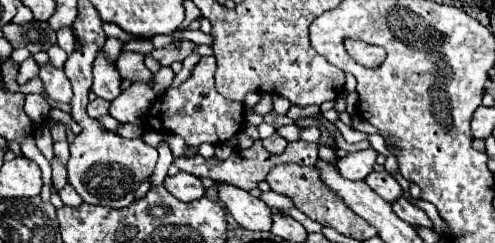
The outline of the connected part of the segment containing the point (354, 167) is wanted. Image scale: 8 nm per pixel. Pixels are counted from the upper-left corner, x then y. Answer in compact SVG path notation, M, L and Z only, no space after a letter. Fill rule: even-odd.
M358 150L338 160L338 170L346 180L364 180L376 164L376 150Z

